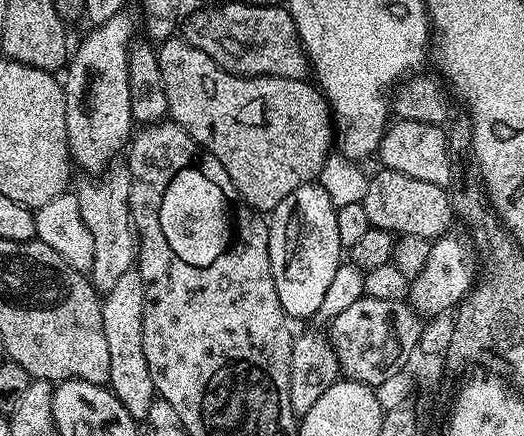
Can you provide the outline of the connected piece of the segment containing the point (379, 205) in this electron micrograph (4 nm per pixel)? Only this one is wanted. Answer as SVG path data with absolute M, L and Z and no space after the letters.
M385 167L379 170L369 178L367 194L361 201L373 228L386 229L393 235L420 235L431 242L451 232L450 224L456 221L454 201L443 186L424 183L424 179L412 179L412 175L400 175L400 171Z

